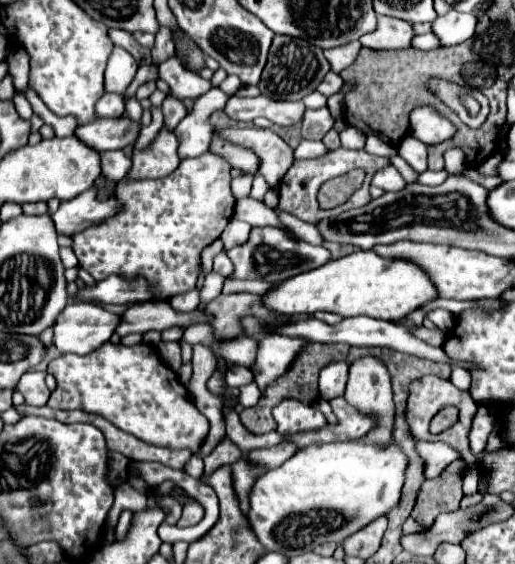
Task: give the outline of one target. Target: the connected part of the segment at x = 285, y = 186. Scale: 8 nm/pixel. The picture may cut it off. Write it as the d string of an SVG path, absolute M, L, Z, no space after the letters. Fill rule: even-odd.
M336 149L336 151L330 151L328 155L324 157L318 157L318 159L300 159L300 161L294 161L294 165L288 169L288 173L282 177L280 181L280 209L302 219L302 221L308 221L308 223L314 223L316 219L322 219L324 215L336 215L336 213L342 213L346 209L352 209L352 207L362 207L370 201L370 193L368 193L368 187L370 187L370 179L372 175L376 173L376 169L380 167L386 167L388 165L388 159L386 157L376 157L376 155L370 155L366 151L348 151L348 149ZM352 169L364 169L366 173L366 179L362 183L362 187L348 199L348 203L332 209L332 211L322 211L316 207L316 185L322 185L324 181L332 179L332 177L338 177L338 175L344 175Z

